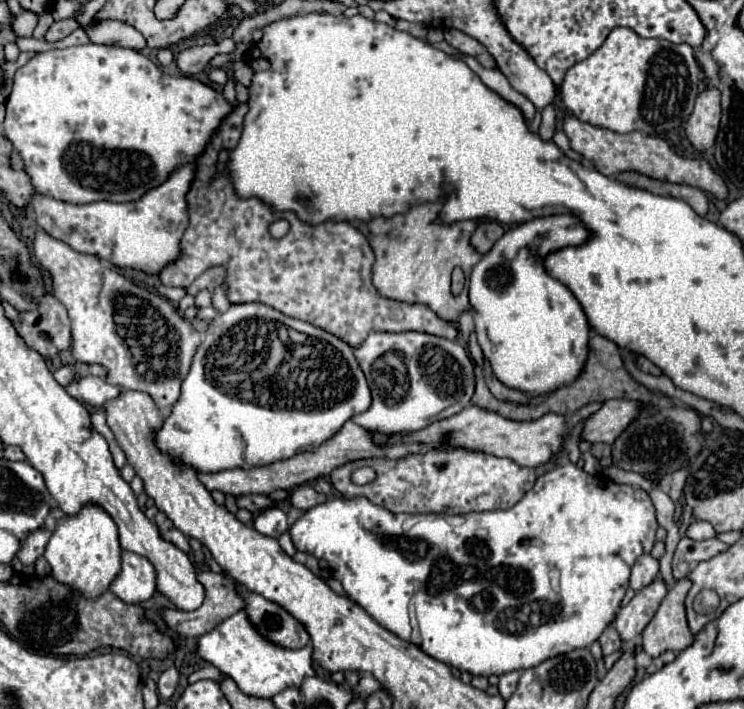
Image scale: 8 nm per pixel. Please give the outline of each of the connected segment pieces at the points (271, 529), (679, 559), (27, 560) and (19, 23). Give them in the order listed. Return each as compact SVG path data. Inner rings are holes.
M270 507L270 509L264 509L262 513L258 513L254 517L254 529L266 537L274 537L278 539L284 531L286 531L286 515L282 509L278 507Z
M682 537L676 553L674 553L674 561L672 561L672 569L674 569L674 579L682 579L688 577L690 571L700 563L706 561L714 555L718 555L720 551L728 549L726 543L718 541L718 539L706 539L706 541L692 541L688 537Z
M40 529L36 533L30 533L26 537L26 541L22 543L22 549L18 551L18 559L24 563L24 565L34 565L36 559L40 555L44 555L46 551L46 543L50 539L50 531L48 529Z
M24 11L24 13L20 13L20 15L14 19L12 29L14 29L16 35L30 37L32 31L34 31L34 27L36 27L36 23L38 23L38 15L32 13L32 11Z

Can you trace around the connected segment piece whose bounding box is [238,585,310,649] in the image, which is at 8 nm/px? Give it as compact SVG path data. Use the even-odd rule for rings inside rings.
M238 585L238 591L246 601L244 611L248 613L258 633L262 633L268 641L288 649L300 649L310 643L310 635L304 629L304 625L296 621L286 609L264 599L258 593L244 589L242 585Z

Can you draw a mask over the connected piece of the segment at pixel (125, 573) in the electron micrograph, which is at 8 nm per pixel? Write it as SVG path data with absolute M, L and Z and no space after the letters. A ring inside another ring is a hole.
M122 551L122 571L110 585L110 591L124 603L142 603L156 593L156 569L136 553Z

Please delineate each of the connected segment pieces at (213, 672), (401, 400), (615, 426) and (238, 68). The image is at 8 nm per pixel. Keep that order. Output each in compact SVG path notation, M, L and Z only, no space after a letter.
M208 665L208 667L204 667L204 669L198 669L198 671L194 671L190 677L188 677L188 683L196 683L196 681L200 681L200 679L216 679L216 681L220 681L224 675L218 671L218 669L214 669L214 665Z
M372 331L362 345L352 347L360 369L364 371L370 391L372 391L372 405L368 411L358 413L352 417L352 421L370 433L408 433L428 427L430 423L450 417L454 413L460 413L472 399L474 393L474 363L468 355L468 351L458 343L450 339L442 339L428 333L376 333Z
M624 399L604 401L602 407L592 413L582 427L578 441L592 443L614 443L614 439L626 429L626 425L638 415L638 403Z
M236 61L234 63L234 79L236 81L244 83L246 87L250 87L252 85L252 77L254 77L254 71L246 61Z

